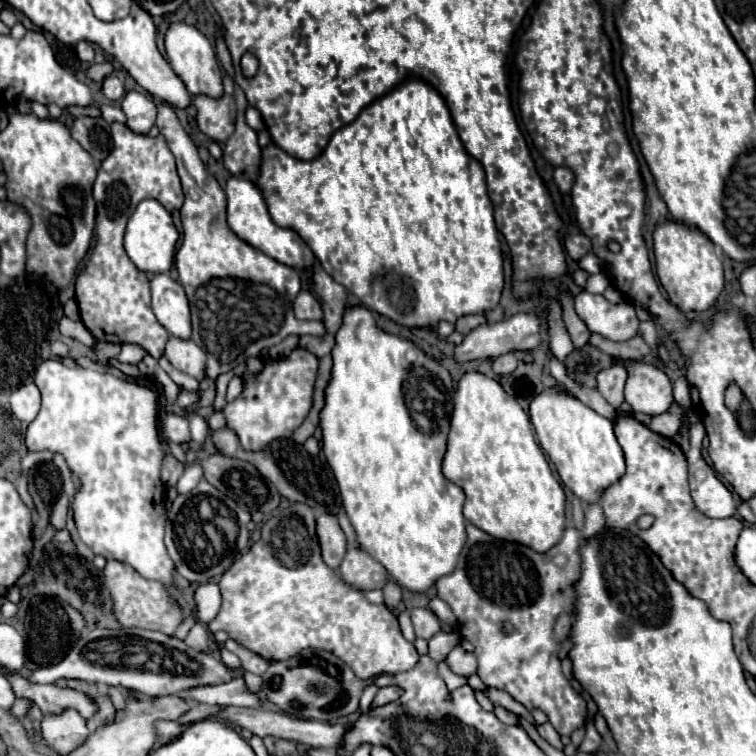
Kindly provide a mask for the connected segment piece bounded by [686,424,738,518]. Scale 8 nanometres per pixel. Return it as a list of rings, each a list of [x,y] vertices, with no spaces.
[[[702,424],[690,426],[690,450],[686,452],[690,468],[690,494],[696,508],[710,518],[728,518],[738,510],[736,496],[718,480],[716,472],[702,458]]]

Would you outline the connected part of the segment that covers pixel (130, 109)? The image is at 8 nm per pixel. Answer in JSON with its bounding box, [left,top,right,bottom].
[122,92,156,134]

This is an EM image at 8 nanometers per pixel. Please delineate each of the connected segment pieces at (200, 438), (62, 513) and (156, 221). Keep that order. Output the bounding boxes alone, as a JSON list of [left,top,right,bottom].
[[190,414,210,444],[50,496,68,530],[124,198,180,274]]

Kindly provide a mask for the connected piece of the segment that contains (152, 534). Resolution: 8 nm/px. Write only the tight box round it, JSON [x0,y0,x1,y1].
[26,360,174,586]

